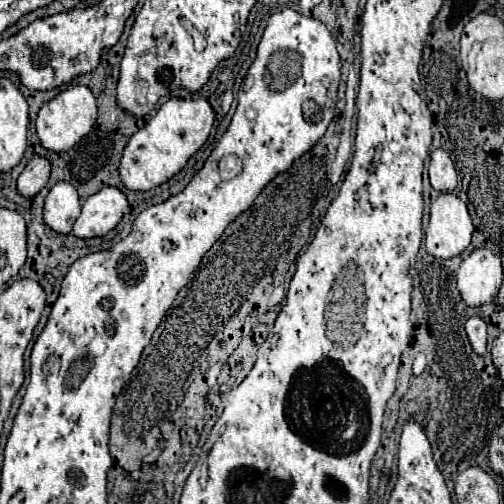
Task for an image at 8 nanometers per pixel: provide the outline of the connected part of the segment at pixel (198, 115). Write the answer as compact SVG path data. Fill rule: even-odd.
M170 98L160 110L148 120L144 128L140 128L126 144L124 156L120 162L120 176L128 190L150 190L166 180L170 180L176 172L184 168L188 158L198 152L214 124L214 110L206 98Z

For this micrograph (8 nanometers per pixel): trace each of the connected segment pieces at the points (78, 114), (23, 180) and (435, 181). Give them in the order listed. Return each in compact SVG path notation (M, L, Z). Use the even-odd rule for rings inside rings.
M70 84L66 90L62 90L58 96L54 96L50 102L46 102L38 116L36 116L36 132L44 148L62 152L66 148L72 148L80 140L80 132L90 132L96 120L96 98L84 84Z
M32 156L18 178L18 192L24 196L36 196L50 178L50 162L44 156Z
M434 150L430 154L430 184L438 192L452 192L458 184L458 176L450 156L444 150Z

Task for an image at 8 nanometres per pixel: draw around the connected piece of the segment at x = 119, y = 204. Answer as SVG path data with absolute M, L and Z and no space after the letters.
M116 186L100 188L84 202L72 234L78 238L104 236L120 222L126 210L128 210L128 200L124 192L120 192Z

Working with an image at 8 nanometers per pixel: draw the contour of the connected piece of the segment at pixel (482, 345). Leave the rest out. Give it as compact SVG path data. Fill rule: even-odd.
M474 314L466 320L466 334L468 334L468 340L472 344L472 350L478 354L478 356L486 356L486 342L488 342L488 332L486 332L486 322Z

